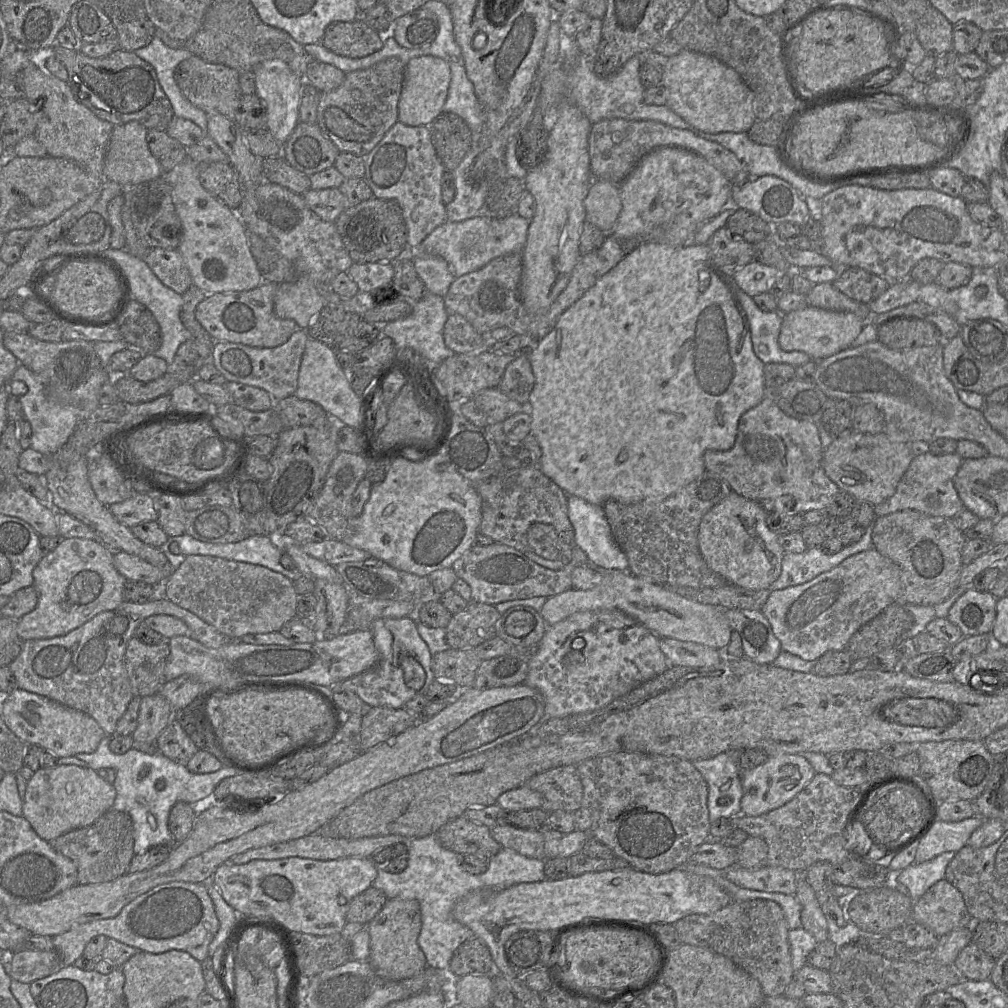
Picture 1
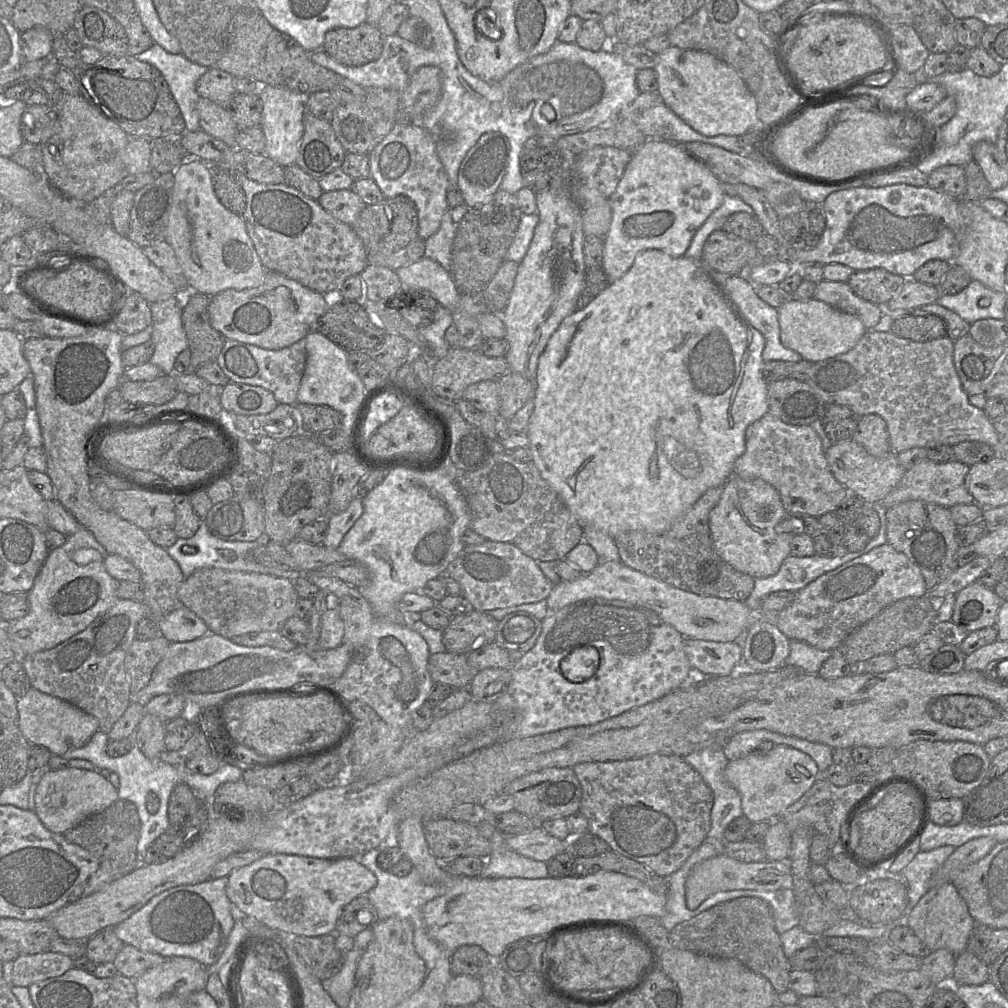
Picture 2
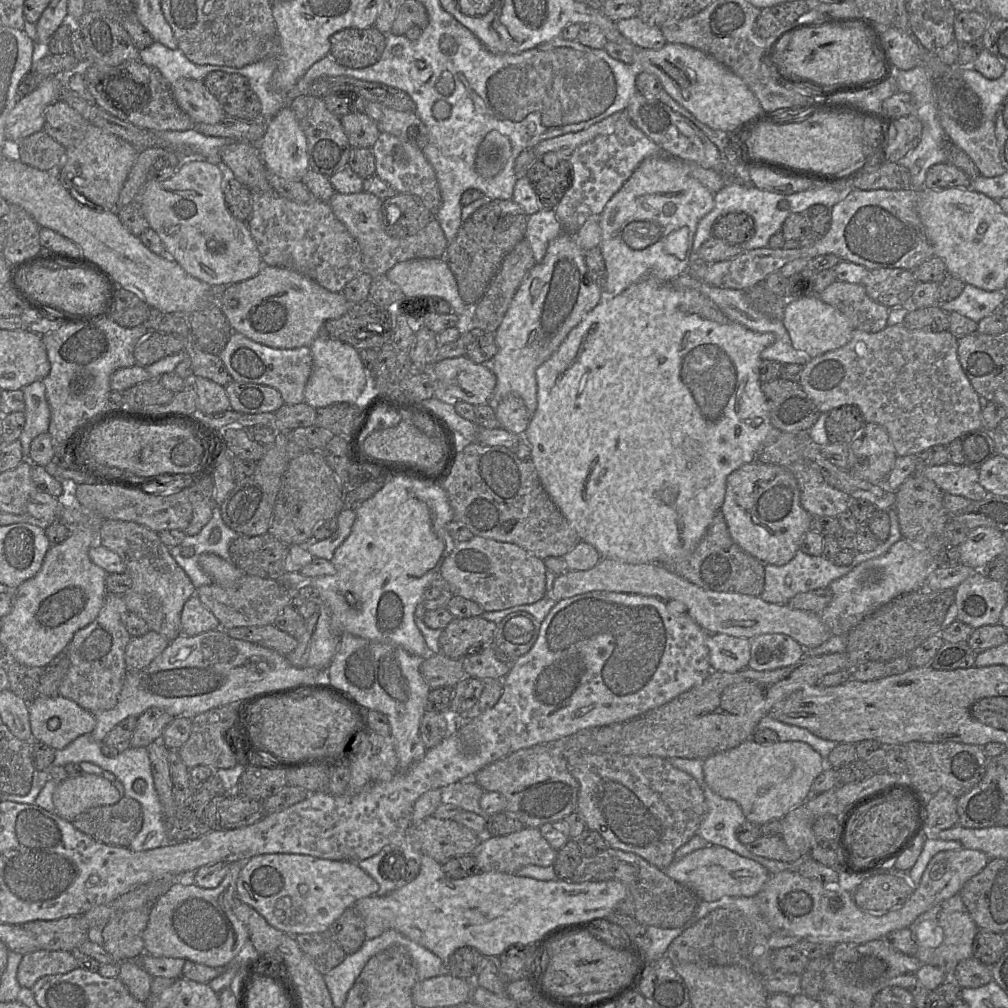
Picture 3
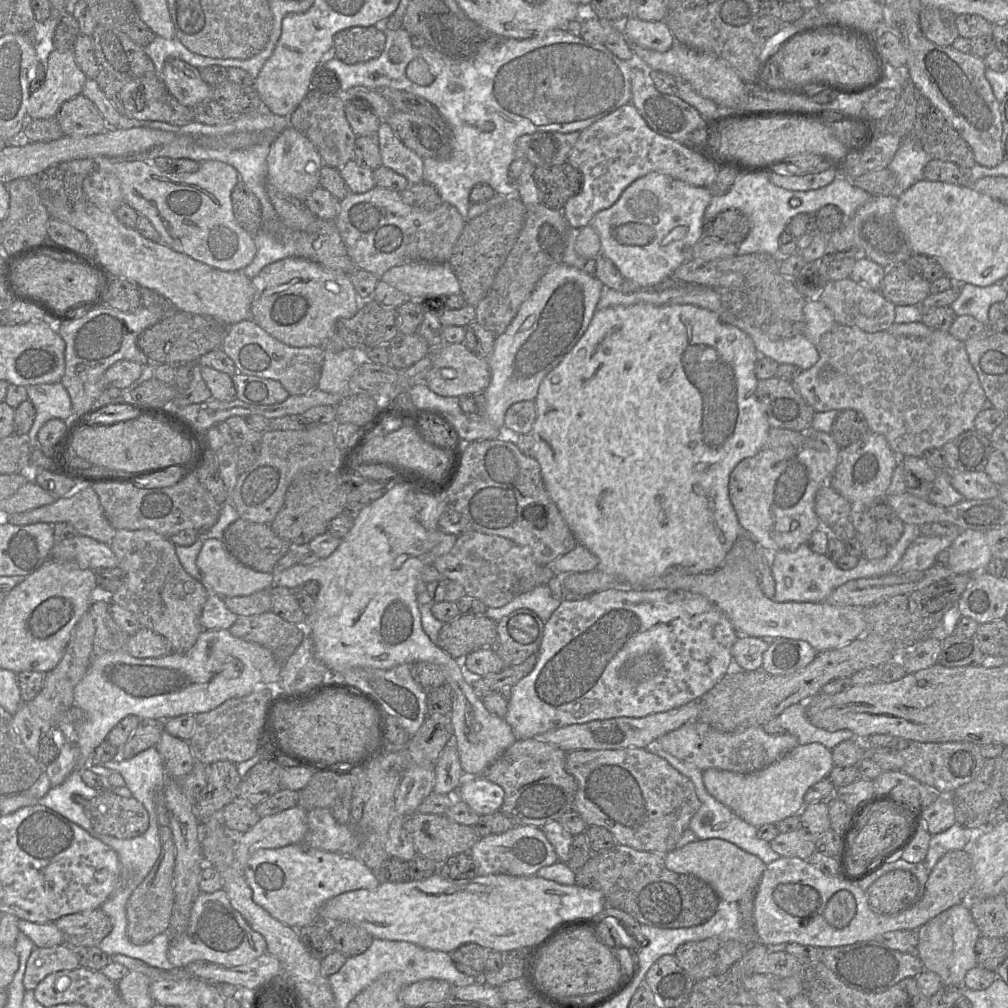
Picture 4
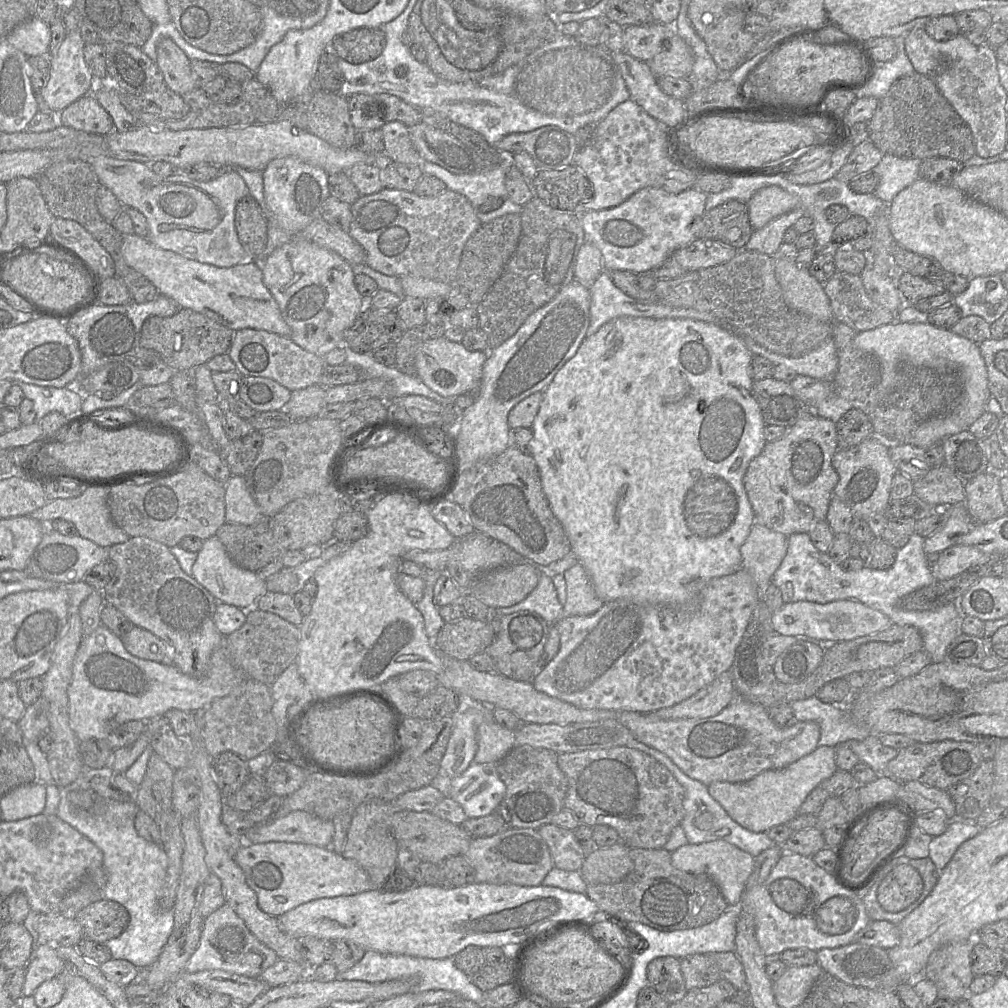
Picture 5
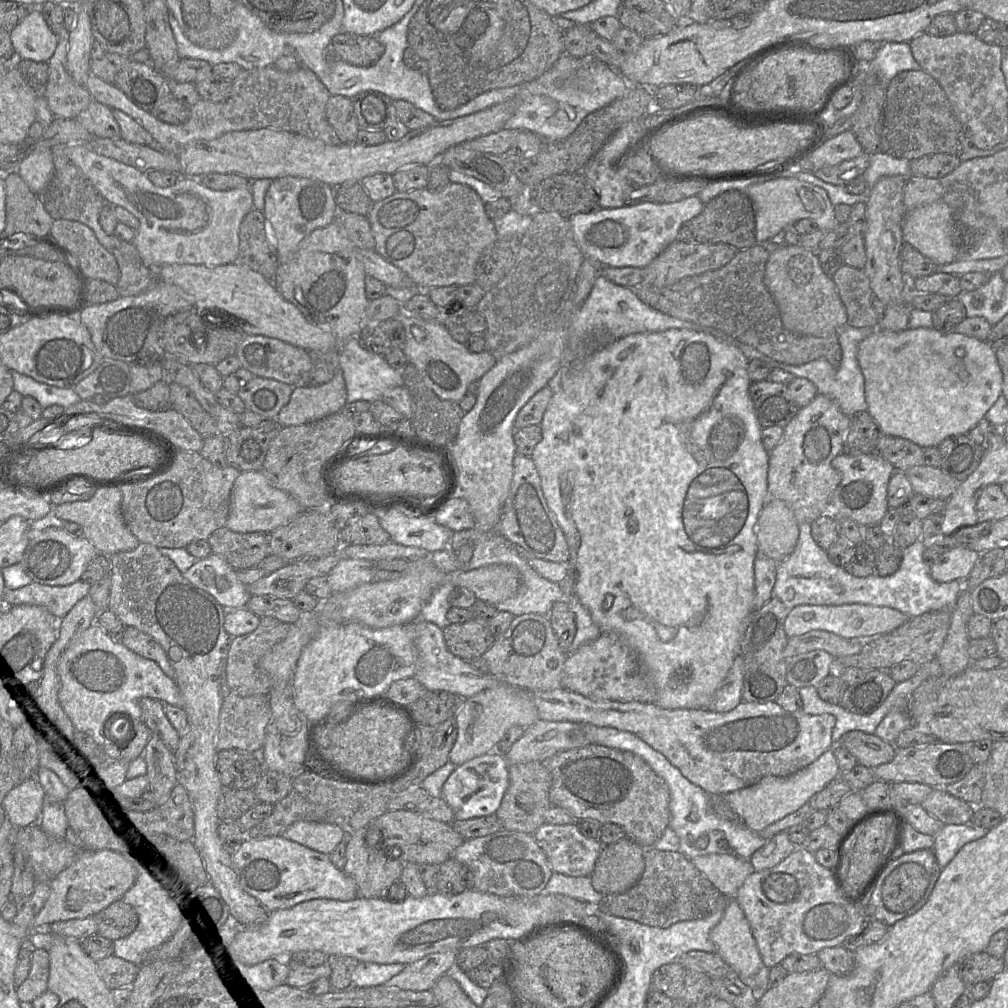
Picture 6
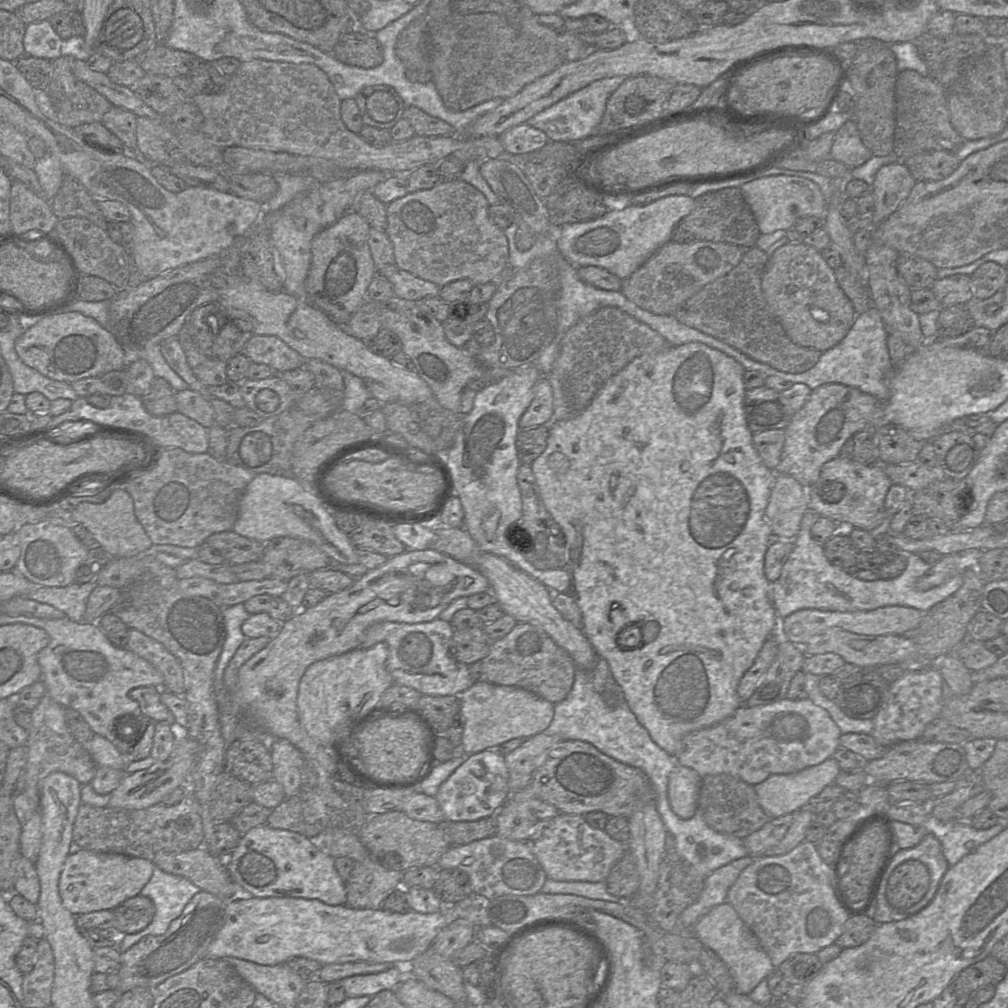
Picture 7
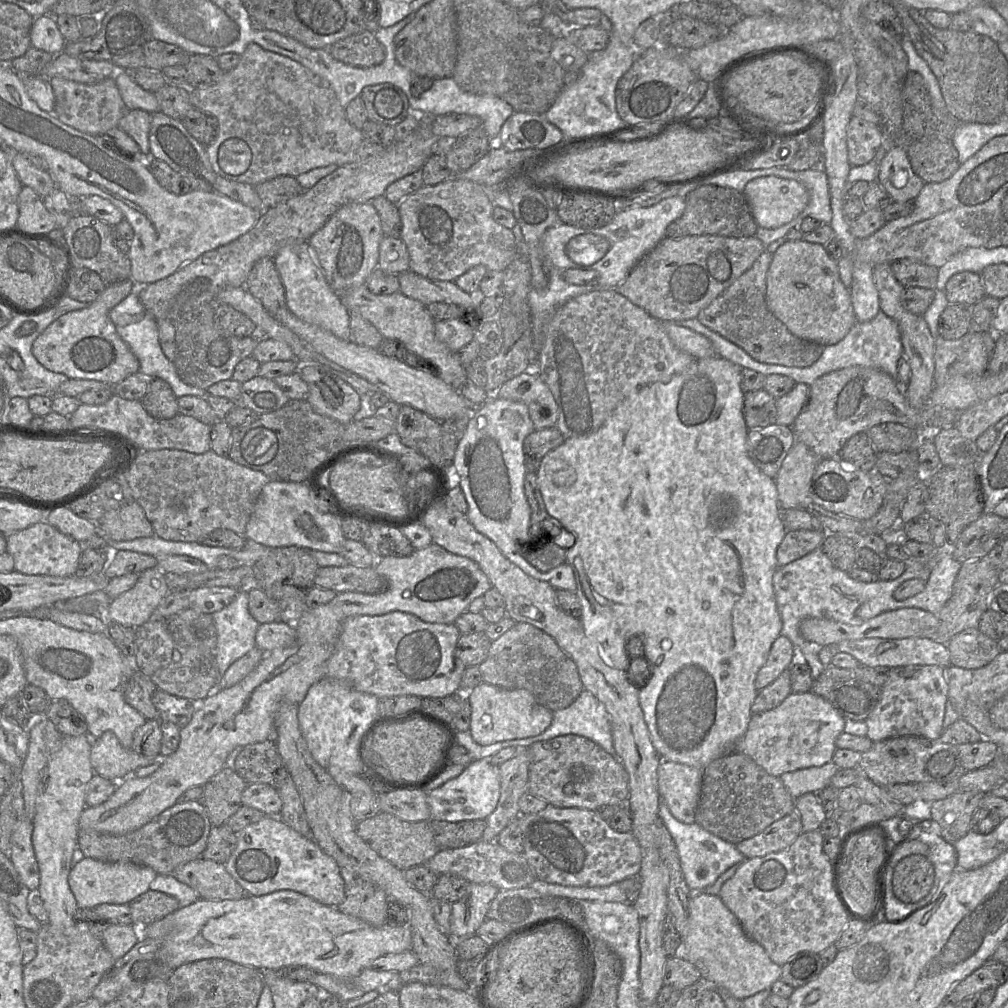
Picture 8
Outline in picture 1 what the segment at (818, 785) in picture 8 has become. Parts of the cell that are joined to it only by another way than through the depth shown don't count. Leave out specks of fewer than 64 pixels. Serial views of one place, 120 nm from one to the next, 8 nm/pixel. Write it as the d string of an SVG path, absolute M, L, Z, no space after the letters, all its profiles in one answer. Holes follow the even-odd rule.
M780 754L768 756L767 760L755 768L741 770L743 796L741 814L759 816L779 808L792 800L815 776L811 764L800 754Z

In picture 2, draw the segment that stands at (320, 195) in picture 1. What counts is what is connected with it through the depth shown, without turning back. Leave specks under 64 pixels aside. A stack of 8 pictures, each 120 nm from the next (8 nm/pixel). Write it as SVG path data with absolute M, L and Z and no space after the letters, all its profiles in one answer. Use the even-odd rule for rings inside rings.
M352 189L324 192L318 202L334 218L350 226L367 206Z

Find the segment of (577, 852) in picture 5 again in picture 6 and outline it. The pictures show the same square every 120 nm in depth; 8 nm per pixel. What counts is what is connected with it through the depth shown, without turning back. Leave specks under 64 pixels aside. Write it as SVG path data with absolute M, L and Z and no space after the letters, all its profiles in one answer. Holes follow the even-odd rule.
M544 823L532 834L544 851L553 872L590 876L603 848L597 839L585 837L576 823Z

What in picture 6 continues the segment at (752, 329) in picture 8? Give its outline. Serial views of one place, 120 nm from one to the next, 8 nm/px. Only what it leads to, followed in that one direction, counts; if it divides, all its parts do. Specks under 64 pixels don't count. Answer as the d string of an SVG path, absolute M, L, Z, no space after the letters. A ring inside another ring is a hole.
M756 244L739 250L728 264L719 269L685 277L665 287L638 285L631 289L642 302L656 310L720 330L777 362L800 366L825 358L837 367L842 357L839 333L815 337L795 334L784 328L778 307L764 283L769 257L769 250Z

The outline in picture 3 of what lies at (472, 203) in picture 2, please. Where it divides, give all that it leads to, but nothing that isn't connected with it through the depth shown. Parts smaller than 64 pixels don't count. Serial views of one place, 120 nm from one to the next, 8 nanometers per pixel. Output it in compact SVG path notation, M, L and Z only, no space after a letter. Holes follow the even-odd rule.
M497 130L487 133L478 147L475 170L484 178L496 176L512 154L510 139Z

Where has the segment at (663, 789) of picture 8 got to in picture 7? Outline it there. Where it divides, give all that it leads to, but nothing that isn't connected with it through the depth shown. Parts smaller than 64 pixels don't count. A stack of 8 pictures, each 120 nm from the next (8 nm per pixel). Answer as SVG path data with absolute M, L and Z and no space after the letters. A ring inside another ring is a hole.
M676 764L668 781L672 811L682 819L691 818L699 806L702 777L693 769Z

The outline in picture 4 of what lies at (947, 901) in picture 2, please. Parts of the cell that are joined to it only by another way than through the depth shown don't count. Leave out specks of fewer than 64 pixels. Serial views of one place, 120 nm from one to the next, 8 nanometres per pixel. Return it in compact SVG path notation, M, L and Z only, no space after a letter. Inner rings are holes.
M957 904L938 914L917 931L915 954L927 971L936 973L943 986L962 987L966 973L977 966L975 944L981 936L967 904Z

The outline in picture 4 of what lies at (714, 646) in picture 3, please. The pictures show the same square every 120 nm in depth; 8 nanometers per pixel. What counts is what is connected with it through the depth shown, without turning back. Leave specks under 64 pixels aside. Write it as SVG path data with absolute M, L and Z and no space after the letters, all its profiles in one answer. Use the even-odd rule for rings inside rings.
M738 635L731 649L734 669L757 671L761 668L763 653L769 643L761 638Z

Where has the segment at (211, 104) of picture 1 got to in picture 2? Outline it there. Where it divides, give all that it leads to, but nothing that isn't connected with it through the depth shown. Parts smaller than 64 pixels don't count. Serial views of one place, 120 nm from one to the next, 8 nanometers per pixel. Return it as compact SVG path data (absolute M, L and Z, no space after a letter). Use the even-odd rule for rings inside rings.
M209 68L197 81L196 91L199 97L209 99L226 108L237 94L234 76L219 68Z

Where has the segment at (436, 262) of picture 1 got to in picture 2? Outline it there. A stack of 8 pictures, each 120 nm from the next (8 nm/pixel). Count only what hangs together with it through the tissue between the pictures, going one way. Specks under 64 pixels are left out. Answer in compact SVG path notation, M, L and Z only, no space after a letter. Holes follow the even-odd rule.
M449 208L444 214L438 231L425 240L425 257L438 262L451 272L452 247L456 235L457 223Z

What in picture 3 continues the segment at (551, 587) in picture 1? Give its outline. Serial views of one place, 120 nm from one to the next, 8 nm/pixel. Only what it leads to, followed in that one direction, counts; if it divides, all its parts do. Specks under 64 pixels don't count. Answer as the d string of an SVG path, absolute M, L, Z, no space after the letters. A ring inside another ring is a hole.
M474 536L468 541L456 542L439 572L448 582L453 595L476 602L484 611L499 611L518 605L533 604L547 594L544 560L516 544L479 536Z

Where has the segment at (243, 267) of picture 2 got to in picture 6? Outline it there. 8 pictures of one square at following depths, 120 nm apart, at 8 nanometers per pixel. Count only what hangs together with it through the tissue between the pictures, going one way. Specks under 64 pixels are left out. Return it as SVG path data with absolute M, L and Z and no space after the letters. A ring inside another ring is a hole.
M85 144L82 145L69 145L63 146L64 153L69 159L83 172L83 174L92 182L94 187L101 194L106 203L111 206L121 206L131 212L139 220L139 228L136 230L136 236L133 239L133 243L137 248L144 264L151 270L158 269L163 265L170 264L202 264L205 266L216 267L221 265L227 265L238 260L239 253L239 229L243 218L254 208L253 196L250 188L240 188L225 191L217 191L210 189L203 185L197 177L182 176L173 186L159 187L151 182L147 174L139 171L133 166L119 162L113 158L106 157L89 149Z

